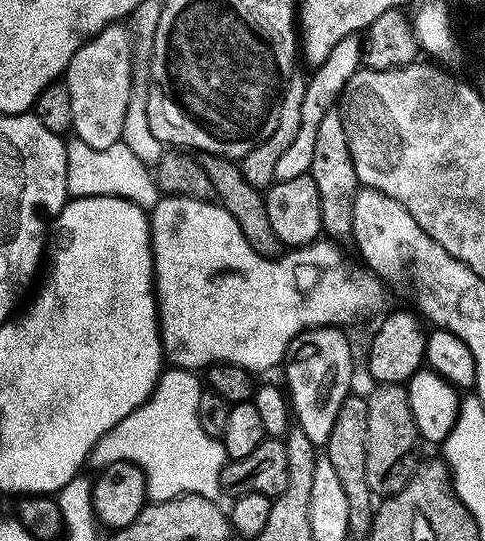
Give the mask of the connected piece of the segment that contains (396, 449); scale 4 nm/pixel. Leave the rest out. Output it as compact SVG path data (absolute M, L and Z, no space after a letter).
M378 384L373 391L367 397L367 487L371 487L374 495L387 498L409 482L409 464L417 453L419 438L415 415L411 415L408 388L404 384Z

